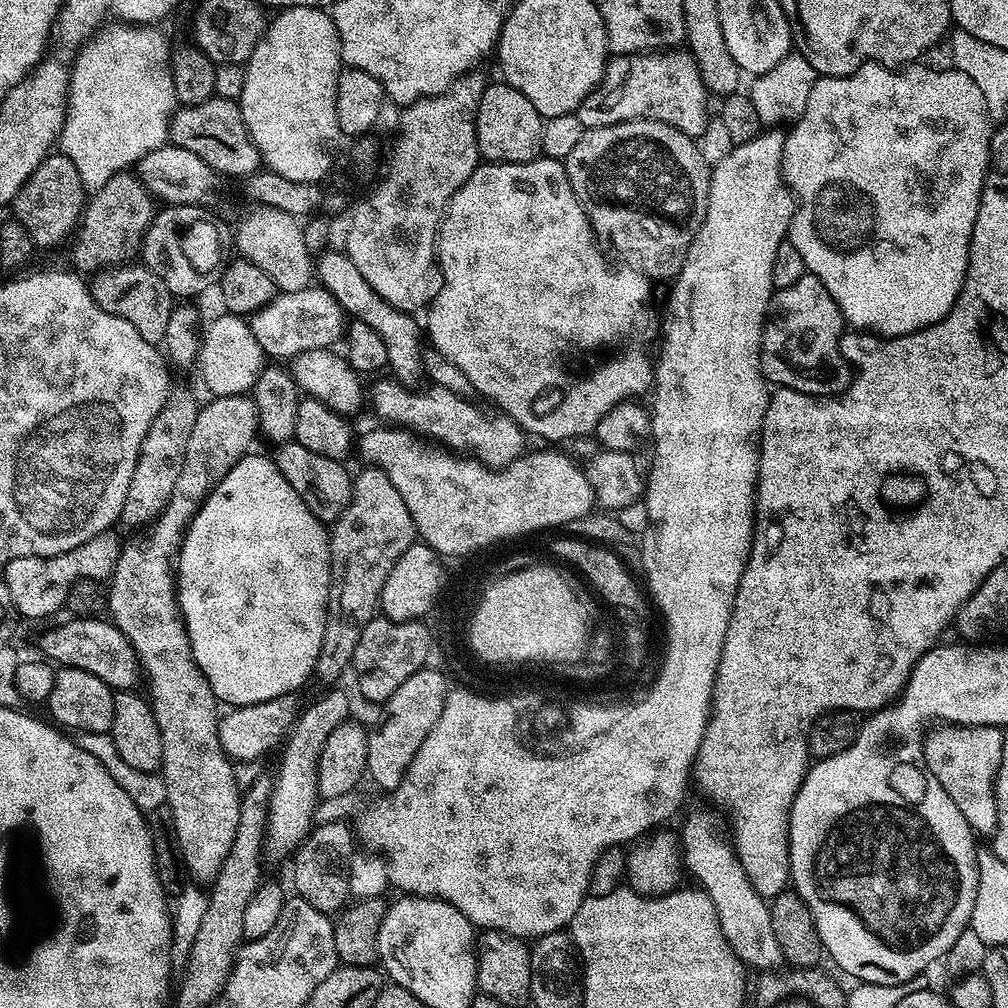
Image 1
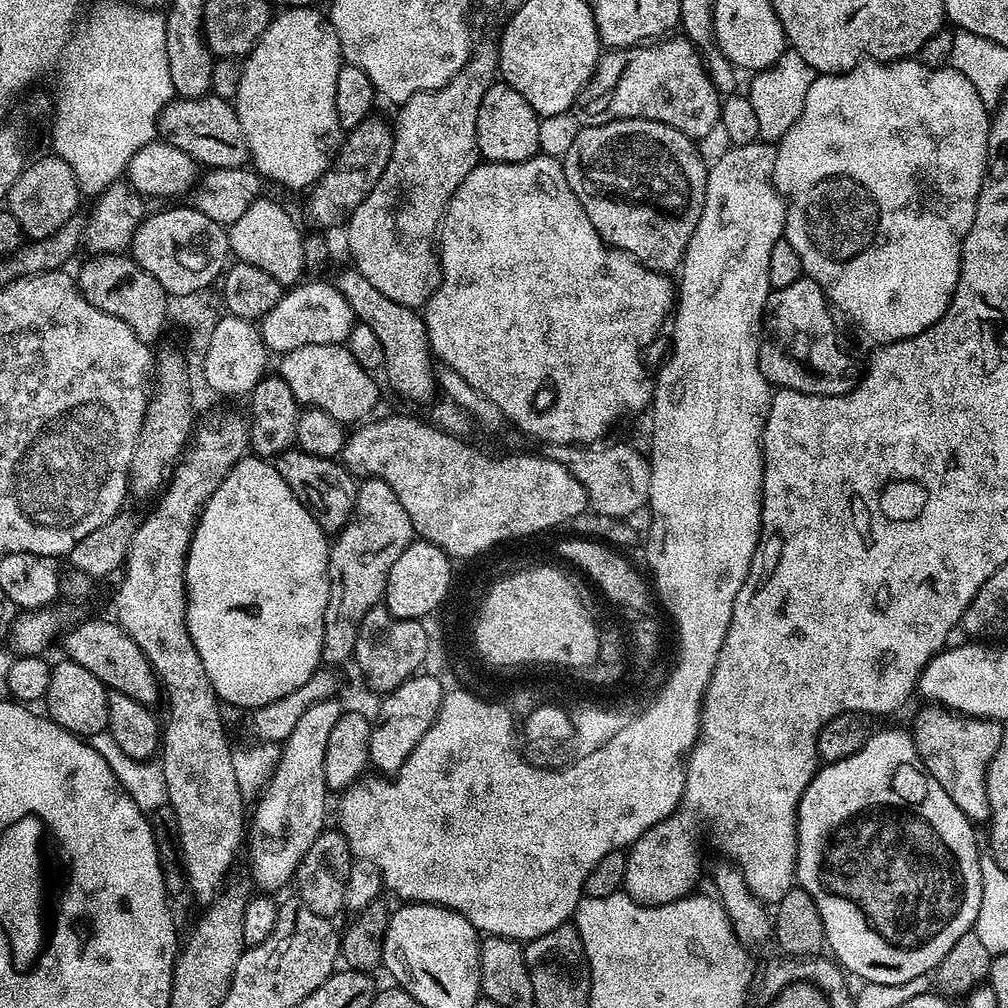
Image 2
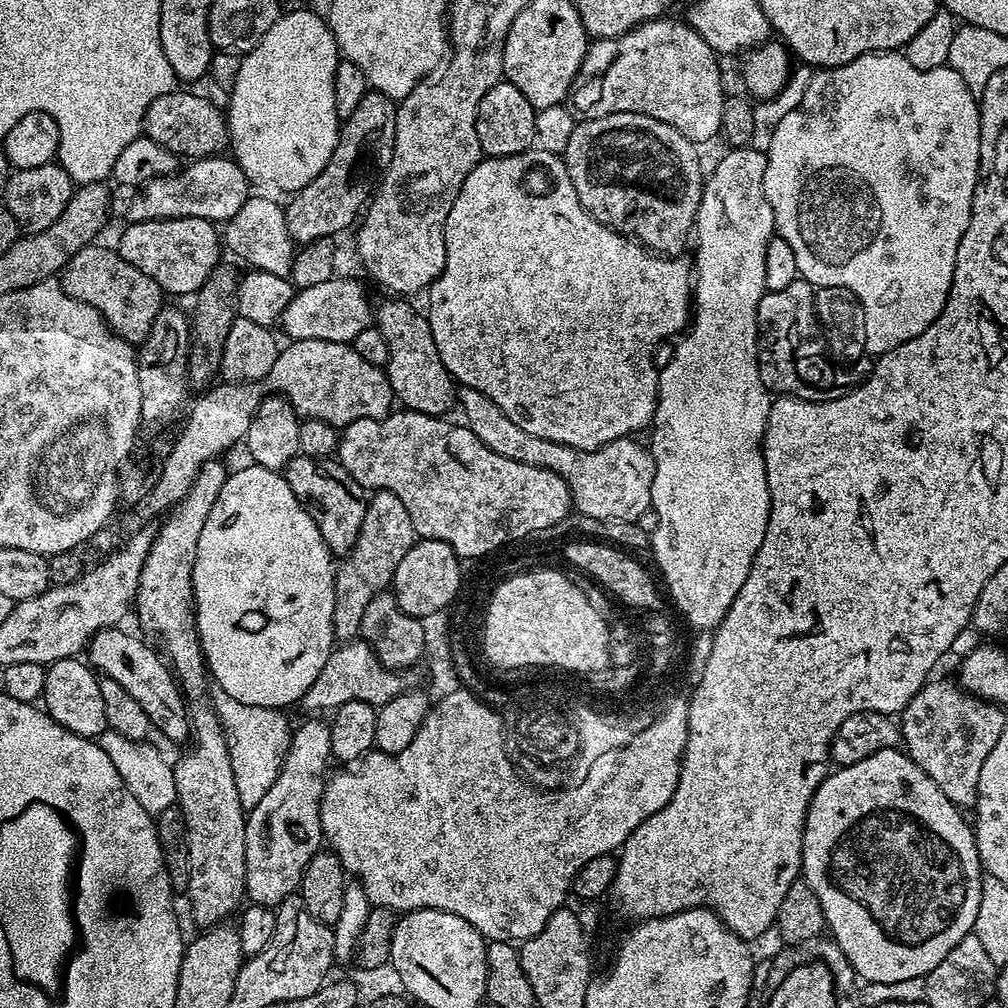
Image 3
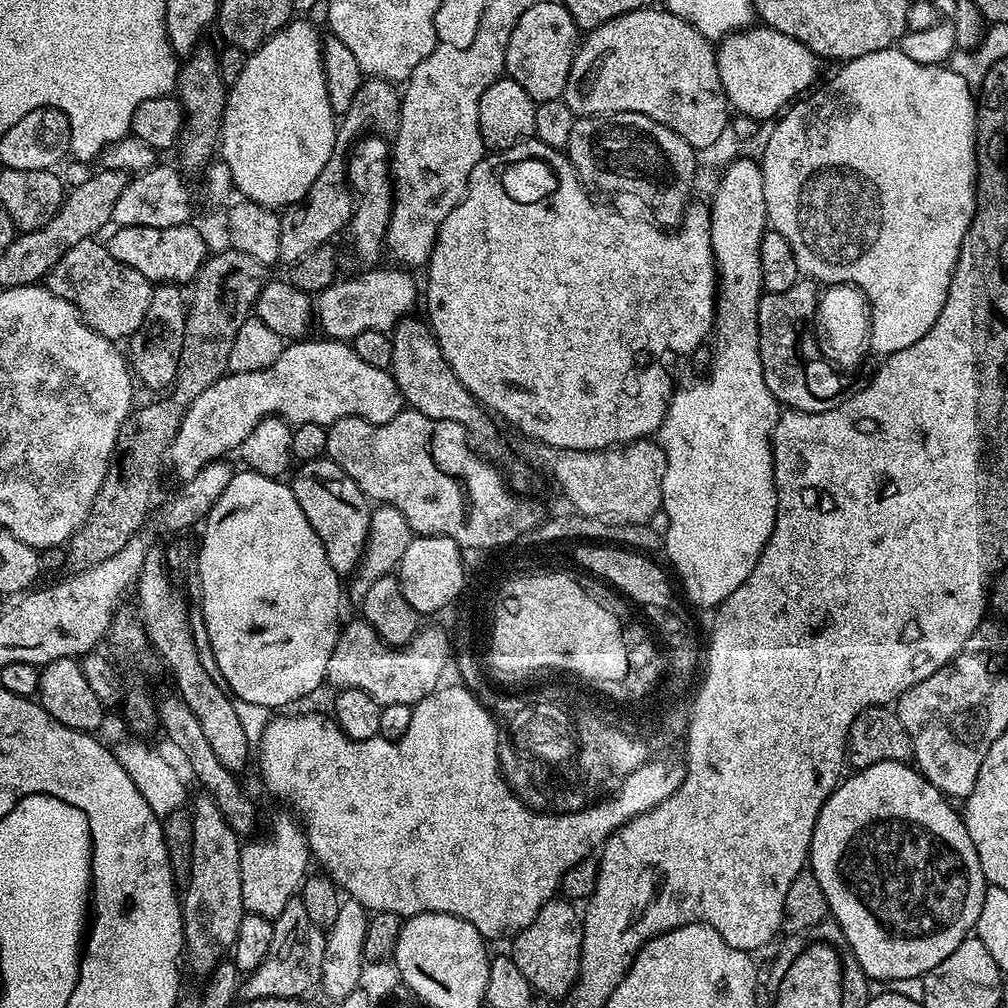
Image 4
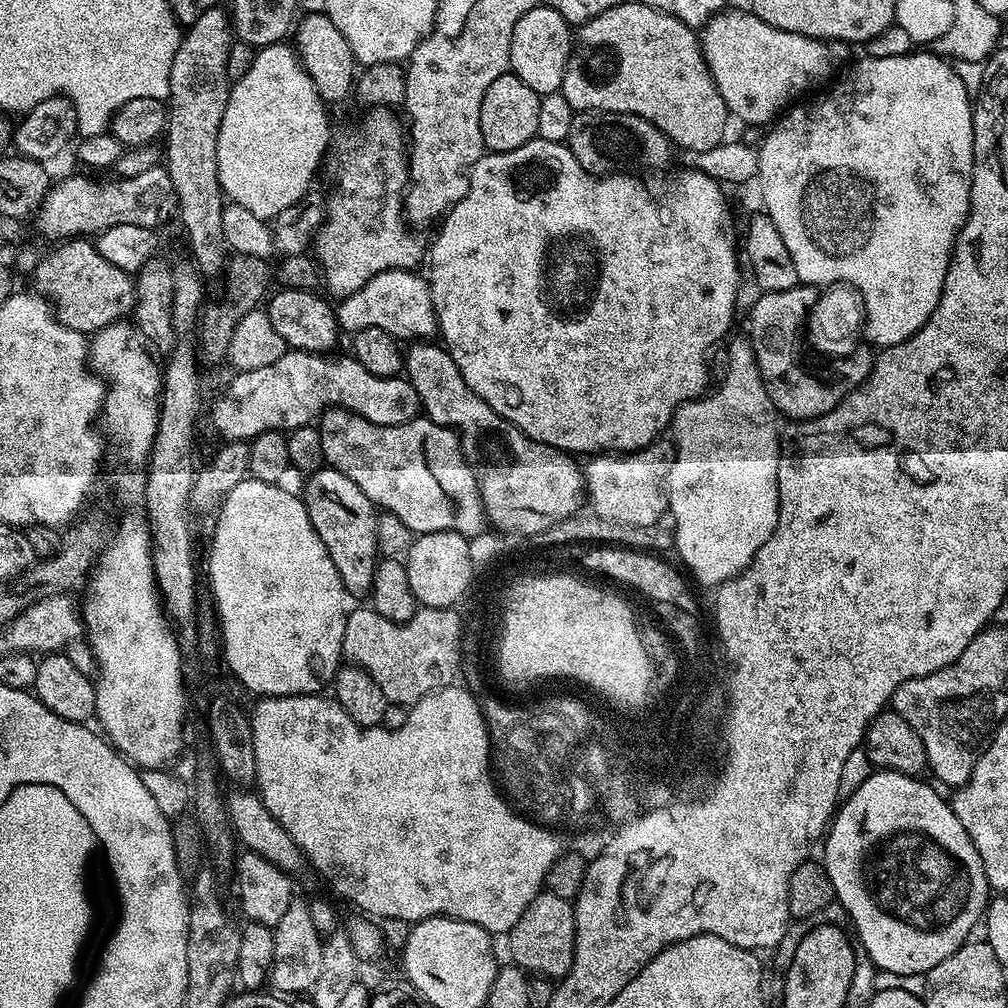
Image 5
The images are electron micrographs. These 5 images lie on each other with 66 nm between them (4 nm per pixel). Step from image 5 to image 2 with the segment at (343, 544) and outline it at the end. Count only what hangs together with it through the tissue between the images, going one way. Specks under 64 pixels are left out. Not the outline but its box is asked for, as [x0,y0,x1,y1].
[274,446,358,534]

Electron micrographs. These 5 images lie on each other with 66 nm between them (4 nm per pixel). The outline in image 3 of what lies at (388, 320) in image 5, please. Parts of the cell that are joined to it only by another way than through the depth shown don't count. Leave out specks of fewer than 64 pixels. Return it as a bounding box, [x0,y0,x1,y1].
[278,274,374,345]

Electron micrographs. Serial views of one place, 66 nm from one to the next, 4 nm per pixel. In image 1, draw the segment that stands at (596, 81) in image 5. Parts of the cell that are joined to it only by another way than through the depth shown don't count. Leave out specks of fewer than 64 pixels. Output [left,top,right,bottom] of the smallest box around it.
[574,51,710,138]

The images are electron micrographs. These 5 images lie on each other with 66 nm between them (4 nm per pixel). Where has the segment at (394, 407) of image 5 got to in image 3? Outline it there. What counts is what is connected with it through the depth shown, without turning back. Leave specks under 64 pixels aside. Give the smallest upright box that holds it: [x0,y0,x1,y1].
[120,339,396,533]

